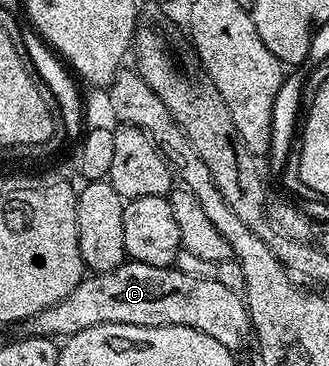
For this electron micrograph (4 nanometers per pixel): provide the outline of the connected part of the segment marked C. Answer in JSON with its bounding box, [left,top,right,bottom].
[19,261,253,349]

